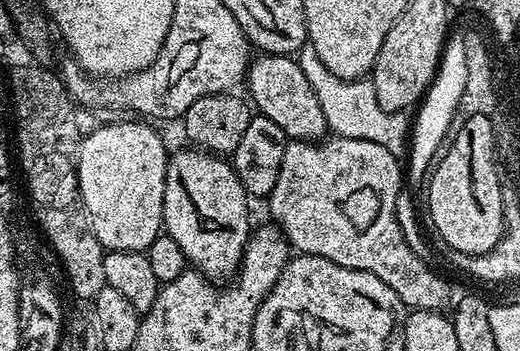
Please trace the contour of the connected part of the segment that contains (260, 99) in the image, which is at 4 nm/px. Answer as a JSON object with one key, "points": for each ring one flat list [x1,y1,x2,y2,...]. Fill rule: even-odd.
{"points":[[261,53,256,57,251,59,246,75,251,105,274,120,290,140,316,142,323,139,329,133,326,116,322,116,322,104,318,104,318,96,314,96,314,88,310,88,310,80,306,80,306,72,302,72,299,61,283,54]]}

